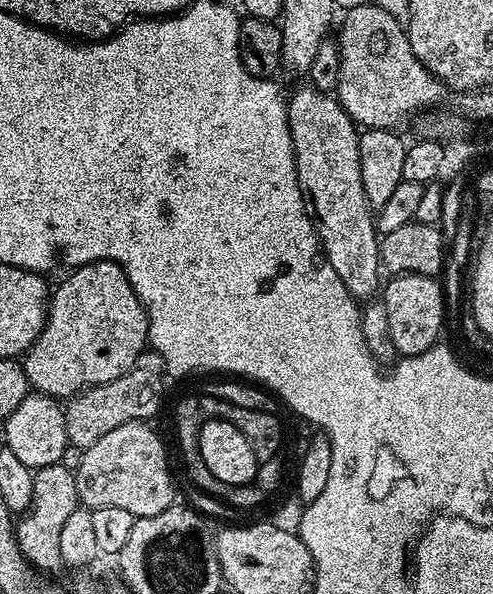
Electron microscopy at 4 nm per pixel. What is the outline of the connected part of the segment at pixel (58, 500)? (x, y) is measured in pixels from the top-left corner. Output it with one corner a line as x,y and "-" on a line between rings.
55,463
35,468
32,476
32,503
28,510
19,516
16,523
16,540
29,563
41,573
61,570
58,553
58,537
62,534
62,524
74,513
80,498
76,488
76,472

